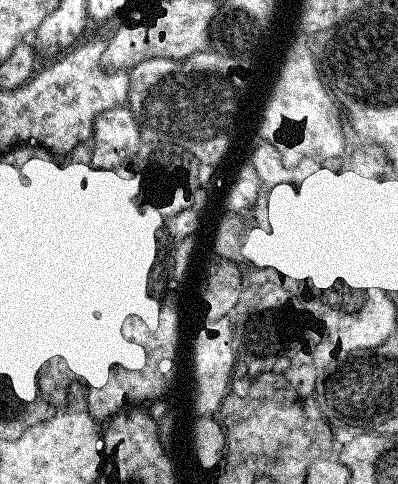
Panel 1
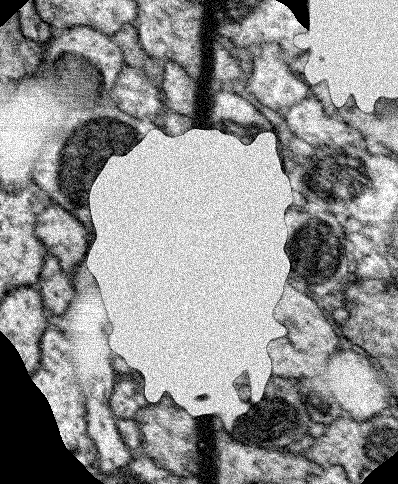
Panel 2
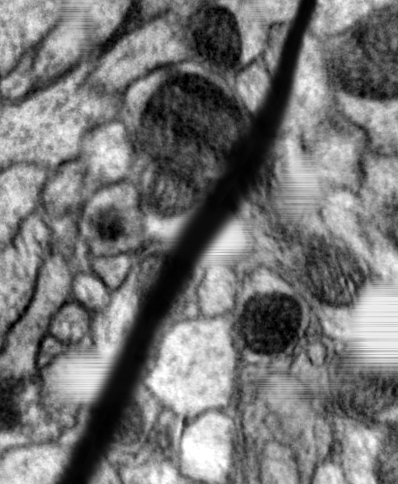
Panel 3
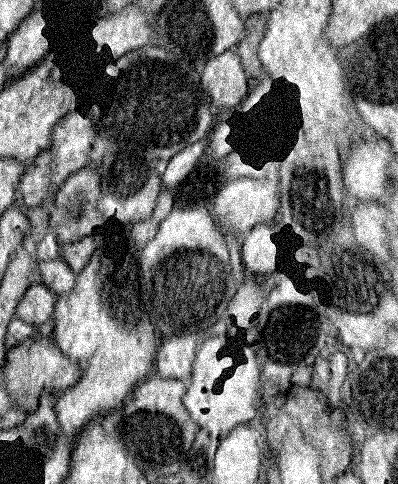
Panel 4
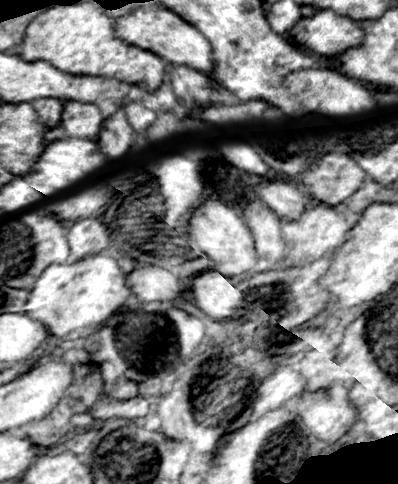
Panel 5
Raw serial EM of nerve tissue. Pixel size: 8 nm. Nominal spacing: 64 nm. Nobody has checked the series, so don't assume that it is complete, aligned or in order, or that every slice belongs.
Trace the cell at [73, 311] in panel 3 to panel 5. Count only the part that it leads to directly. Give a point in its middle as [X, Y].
[81, 121]

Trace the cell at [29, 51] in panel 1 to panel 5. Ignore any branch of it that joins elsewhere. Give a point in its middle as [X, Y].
[282, 15]

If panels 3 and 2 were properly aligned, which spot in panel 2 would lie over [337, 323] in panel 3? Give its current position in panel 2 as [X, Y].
[366, 210]

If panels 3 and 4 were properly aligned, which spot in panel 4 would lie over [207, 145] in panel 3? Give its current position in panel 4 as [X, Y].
[163, 124]

